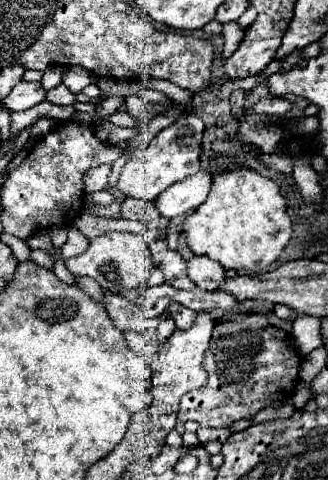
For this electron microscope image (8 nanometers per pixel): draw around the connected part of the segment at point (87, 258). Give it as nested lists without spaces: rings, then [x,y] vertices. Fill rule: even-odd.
[[[129,232],[101,234],[99,238],[89,242],[89,248],[83,254],[65,260],[65,264],[71,274],[91,276],[93,280],[97,280],[101,284],[103,290],[109,290],[115,294],[123,288],[145,286],[147,274],[153,268],[153,260],[151,260],[151,252],[149,252],[147,244],[143,242],[143,238],[139,234],[129,234]]]

